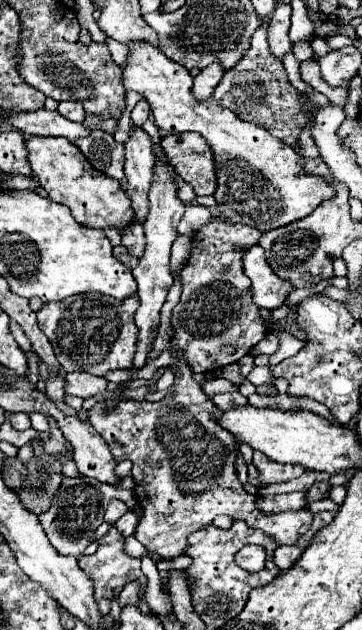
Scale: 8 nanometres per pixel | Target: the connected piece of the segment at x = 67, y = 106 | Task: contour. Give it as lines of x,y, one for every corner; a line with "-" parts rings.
59,102
59,108
57,108
65,118
69,118
71,122
83,122
83,118
85,118
85,110
83,110
83,106
81,104
77,104
77,102

